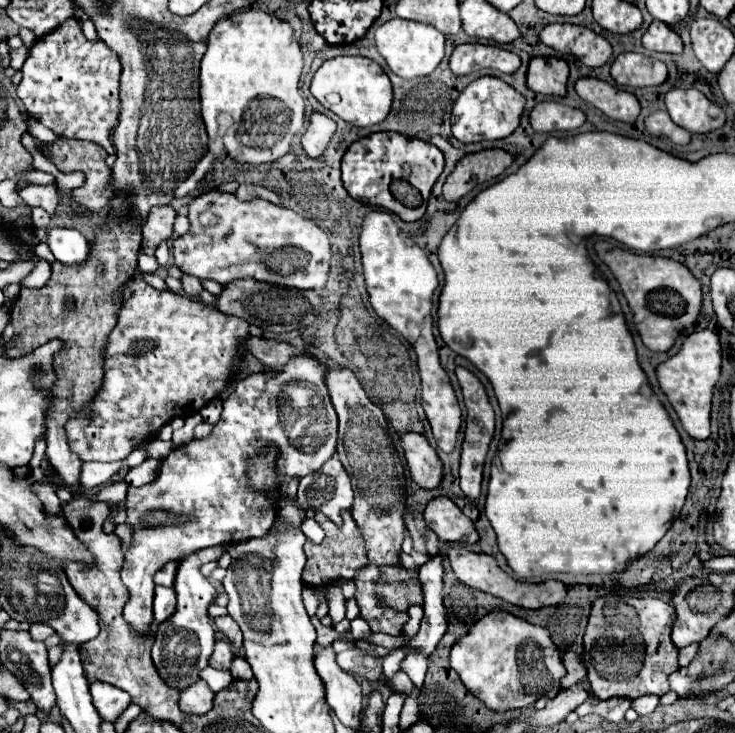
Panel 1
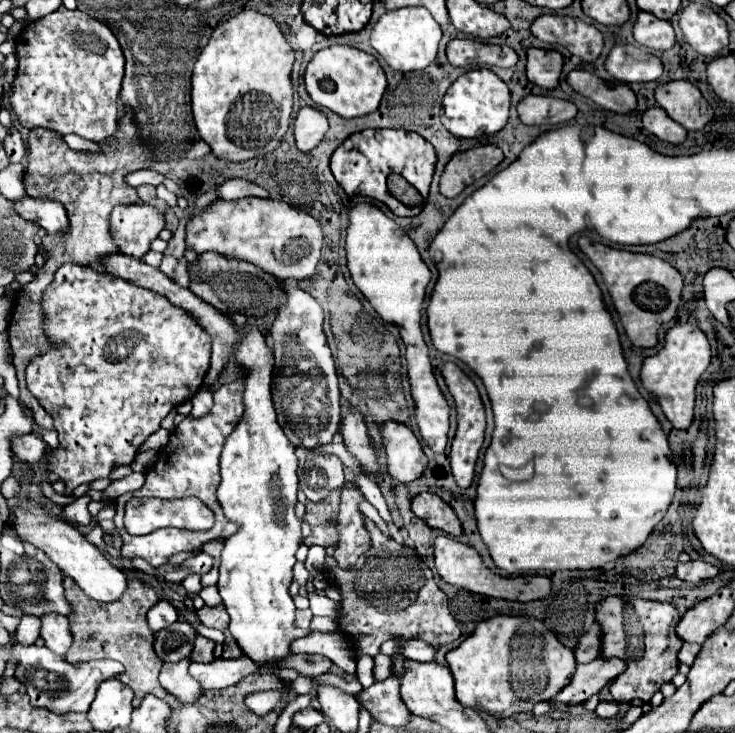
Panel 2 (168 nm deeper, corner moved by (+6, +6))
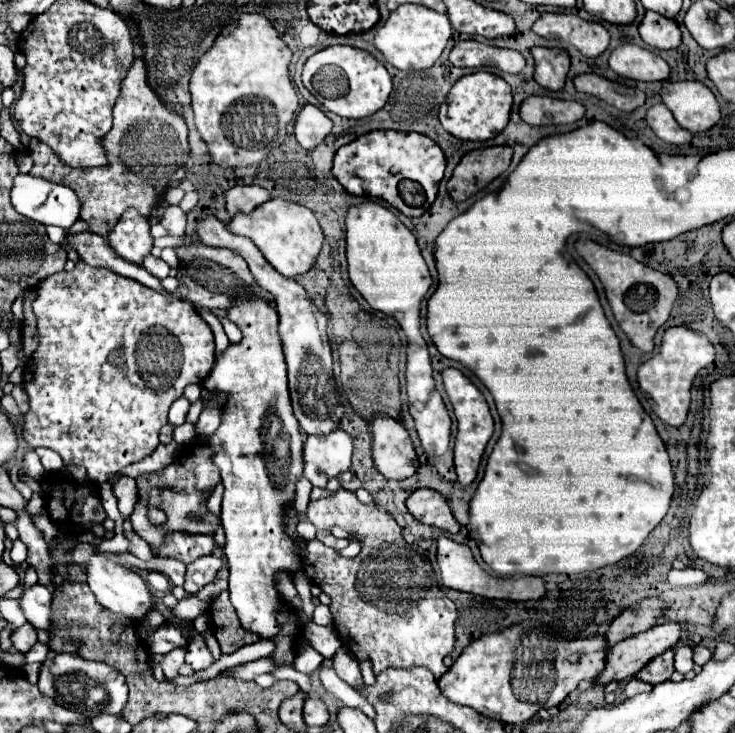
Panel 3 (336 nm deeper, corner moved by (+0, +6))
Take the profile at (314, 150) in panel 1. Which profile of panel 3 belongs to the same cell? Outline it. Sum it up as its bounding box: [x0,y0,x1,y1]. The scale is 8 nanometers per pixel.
[295,104,331,150]

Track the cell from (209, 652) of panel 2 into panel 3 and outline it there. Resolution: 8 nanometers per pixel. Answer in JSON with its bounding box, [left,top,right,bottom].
[187,634,215,672]

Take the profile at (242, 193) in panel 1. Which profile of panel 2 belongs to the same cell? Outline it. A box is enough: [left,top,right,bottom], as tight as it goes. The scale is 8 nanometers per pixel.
[219,178,269,200]

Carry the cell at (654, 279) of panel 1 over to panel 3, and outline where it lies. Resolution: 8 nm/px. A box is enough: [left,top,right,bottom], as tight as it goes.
[577,242,677,352]

